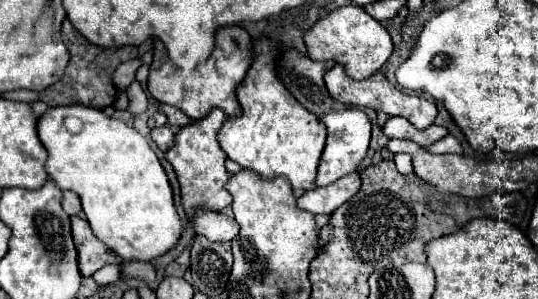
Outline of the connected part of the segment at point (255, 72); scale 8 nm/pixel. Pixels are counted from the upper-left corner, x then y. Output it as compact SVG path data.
M260 37L254 41L252 49L254 49L254 61L252 61L244 81L236 87L236 95L238 95L238 101L242 105L242 115L230 117L224 121L224 125L218 133L220 147L224 149L224 153L232 161L236 161L242 167L258 171L262 177L284 175L290 179L294 189L314 189L316 187L314 185L316 167L318 167L318 161L320 161L320 155L322 155L322 149L326 143L326 129L316 115L312 115L308 109L304 109L292 97L292 93L288 93L288 89L284 89L284 85L280 85L280 79L276 77L276 69L274 69L276 41Z

